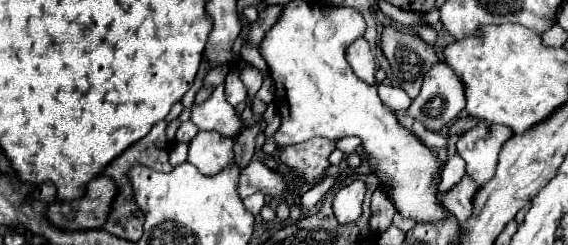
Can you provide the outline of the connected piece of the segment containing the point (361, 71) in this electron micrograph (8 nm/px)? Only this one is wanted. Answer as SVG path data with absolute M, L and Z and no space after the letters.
M359 37L355 43L349 45L347 61L359 79L363 79L365 83L375 83L377 63L375 63L375 57L369 49L369 43L363 37Z

